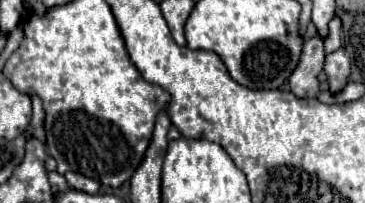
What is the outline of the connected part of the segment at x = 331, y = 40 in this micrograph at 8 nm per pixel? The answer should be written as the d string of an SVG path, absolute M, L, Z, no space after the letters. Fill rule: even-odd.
M334 16L332 20L330 20L330 24L328 24L328 36L326 36L326 40L324 40L324 48L326 48L326 54L330 54L332 50L338 50L340 48L340 26L342 26L342 22L340 22L340 18L338 16Z

